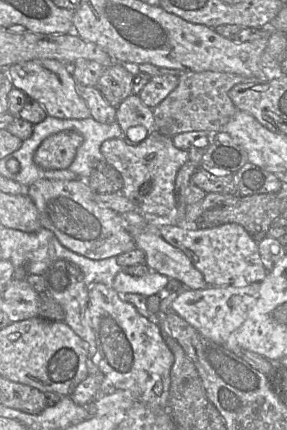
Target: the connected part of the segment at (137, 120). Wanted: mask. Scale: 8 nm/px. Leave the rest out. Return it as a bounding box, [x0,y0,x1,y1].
[116,94,155,140]

